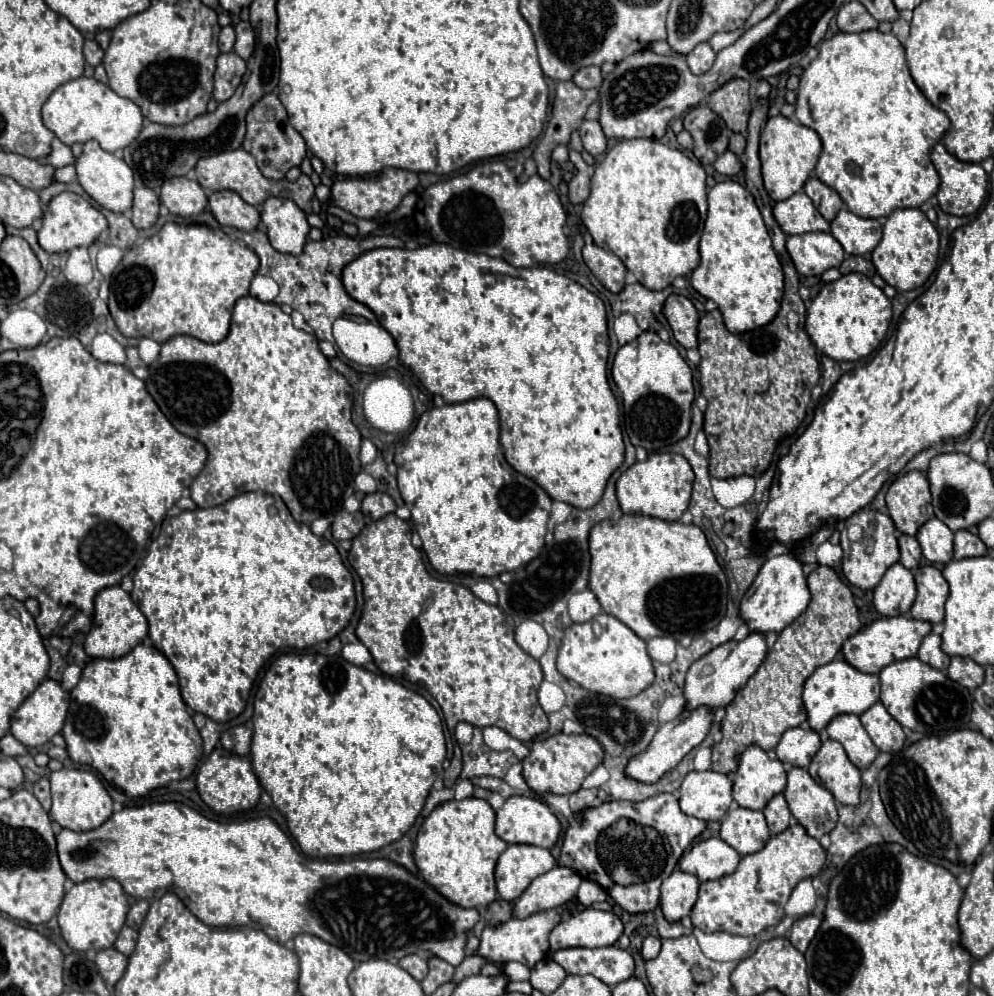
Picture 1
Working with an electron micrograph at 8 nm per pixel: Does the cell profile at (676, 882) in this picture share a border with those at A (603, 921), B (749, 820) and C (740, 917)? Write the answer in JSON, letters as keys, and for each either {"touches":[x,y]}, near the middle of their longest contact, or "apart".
{"A":"apart","B":"apart","C":{"touches":[696,899]}}

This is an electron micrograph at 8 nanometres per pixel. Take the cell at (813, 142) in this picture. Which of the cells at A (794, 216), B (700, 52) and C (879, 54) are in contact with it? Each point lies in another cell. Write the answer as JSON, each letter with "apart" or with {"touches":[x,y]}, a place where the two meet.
{"A":{"touches":[790,196]},"B":"apart","C":{"touches":[818,137]}}

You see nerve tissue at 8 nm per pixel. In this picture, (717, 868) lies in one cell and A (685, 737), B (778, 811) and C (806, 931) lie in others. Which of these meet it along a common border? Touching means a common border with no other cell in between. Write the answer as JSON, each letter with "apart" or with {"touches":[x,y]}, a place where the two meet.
{"A":"apart","B":"apart","C":"apart"}

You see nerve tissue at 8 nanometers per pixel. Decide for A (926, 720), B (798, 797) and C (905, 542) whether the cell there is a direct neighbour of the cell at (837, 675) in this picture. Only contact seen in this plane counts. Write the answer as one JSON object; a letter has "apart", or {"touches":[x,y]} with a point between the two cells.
{"A":{"touches":[879,687]},"B":"apart","C":"apart"}

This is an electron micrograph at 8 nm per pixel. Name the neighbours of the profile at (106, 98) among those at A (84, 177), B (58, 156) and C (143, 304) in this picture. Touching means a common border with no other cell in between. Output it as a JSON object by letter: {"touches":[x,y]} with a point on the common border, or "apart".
{"A":{"touches":[98,143]},"B":{"touches":[62,141]},"C":"apart"}

